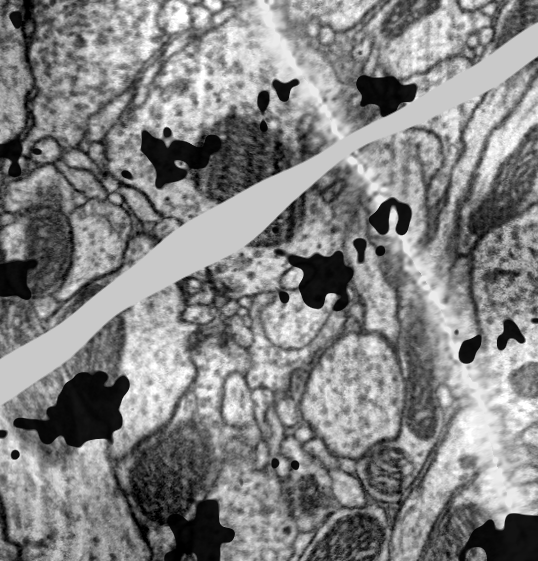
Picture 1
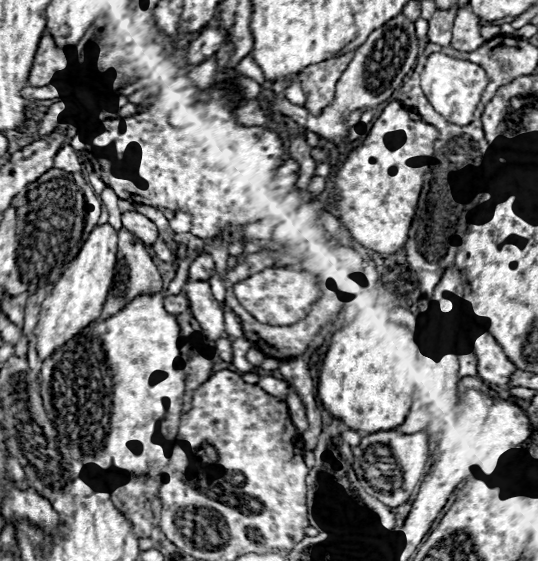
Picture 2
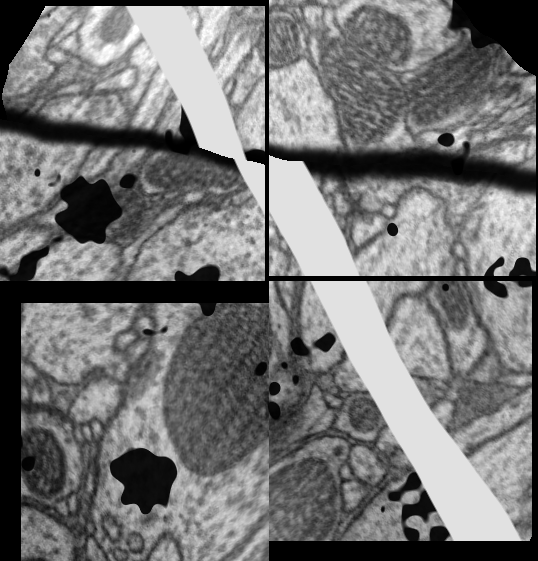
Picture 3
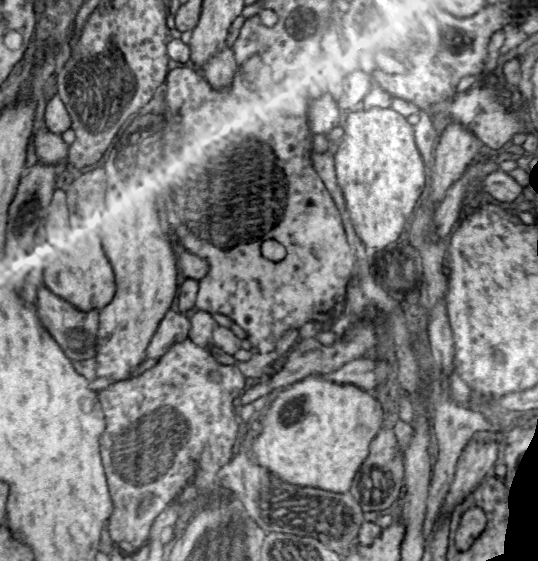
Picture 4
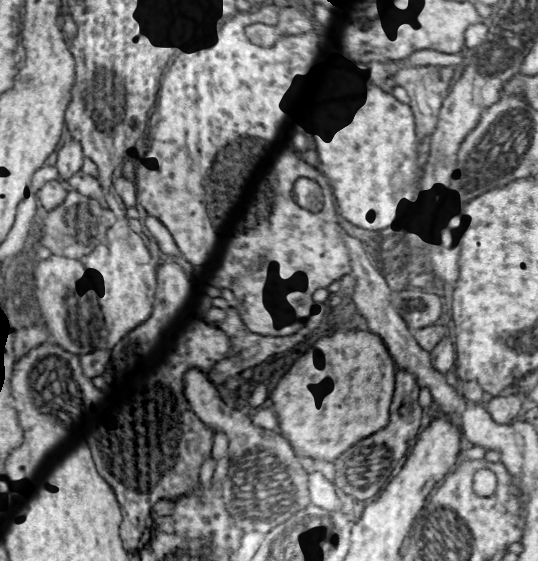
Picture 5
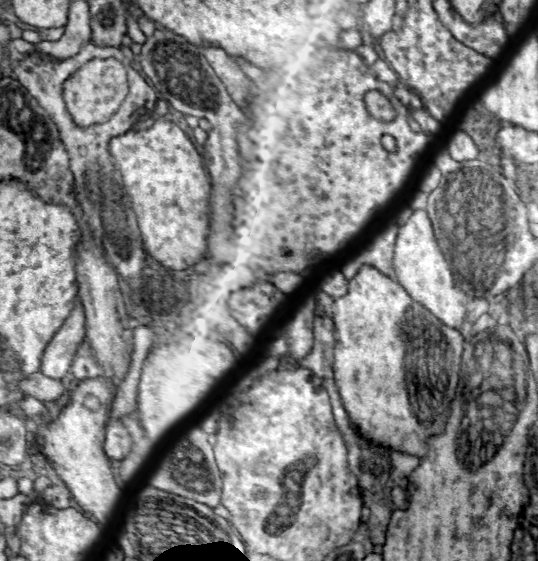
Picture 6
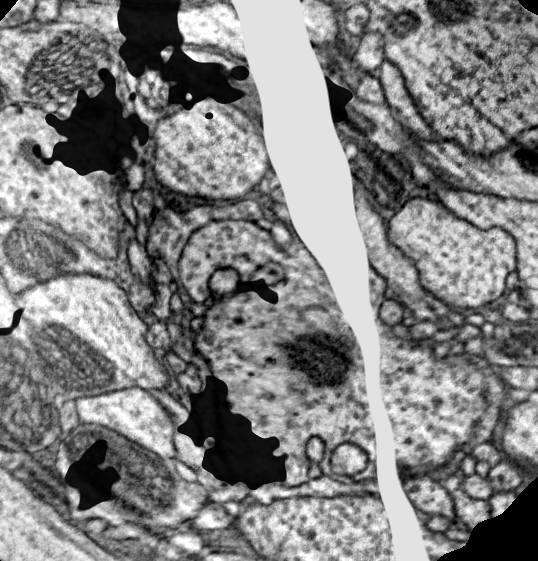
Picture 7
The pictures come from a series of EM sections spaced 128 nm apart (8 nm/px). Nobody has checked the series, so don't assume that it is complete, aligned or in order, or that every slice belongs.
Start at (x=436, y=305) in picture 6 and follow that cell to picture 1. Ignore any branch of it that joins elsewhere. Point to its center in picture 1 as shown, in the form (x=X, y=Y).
(x=100, y=233)

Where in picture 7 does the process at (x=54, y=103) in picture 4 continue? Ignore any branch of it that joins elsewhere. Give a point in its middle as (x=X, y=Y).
(x=211, y=517)

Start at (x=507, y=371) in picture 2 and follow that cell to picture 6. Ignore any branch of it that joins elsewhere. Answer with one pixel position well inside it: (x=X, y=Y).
(x=58, y=359)

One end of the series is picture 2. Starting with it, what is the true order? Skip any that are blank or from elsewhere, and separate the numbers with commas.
2, 6, 7, 1, 5, 3, 4

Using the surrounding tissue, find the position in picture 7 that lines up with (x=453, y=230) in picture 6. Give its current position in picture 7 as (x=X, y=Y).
(x=136, y=460)

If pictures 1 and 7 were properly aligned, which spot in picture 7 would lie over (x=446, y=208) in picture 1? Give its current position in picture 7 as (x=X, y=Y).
(x=469, y=195)

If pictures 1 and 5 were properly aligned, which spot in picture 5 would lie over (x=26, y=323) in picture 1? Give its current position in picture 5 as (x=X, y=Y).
(x=74, y=382)

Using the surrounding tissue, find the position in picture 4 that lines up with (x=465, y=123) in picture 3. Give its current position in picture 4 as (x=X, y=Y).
(x=195, y=529)

